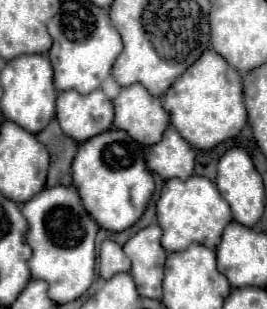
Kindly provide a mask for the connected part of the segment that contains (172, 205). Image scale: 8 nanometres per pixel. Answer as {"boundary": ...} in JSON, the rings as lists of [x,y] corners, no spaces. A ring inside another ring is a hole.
{"boundary":[[[191,175],[187,181],[165,181],[157,199],[157,221],[163,229],[161,245],[165,251],[183,251],[191,243],[201,243],[209,249],[215,249],[221,241],[225,225],[231,221],[231,209],[227,201],[217,193],[213,181],[201,175]]]}

